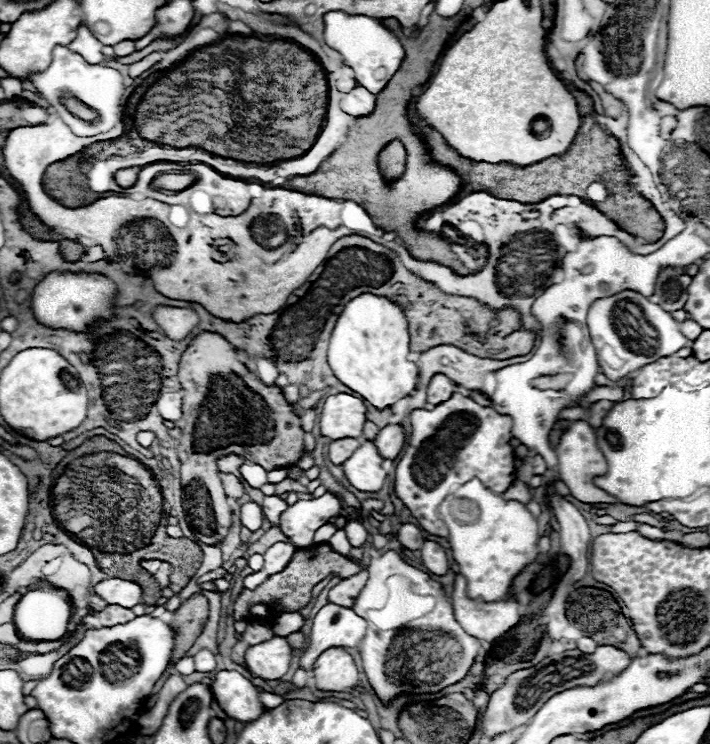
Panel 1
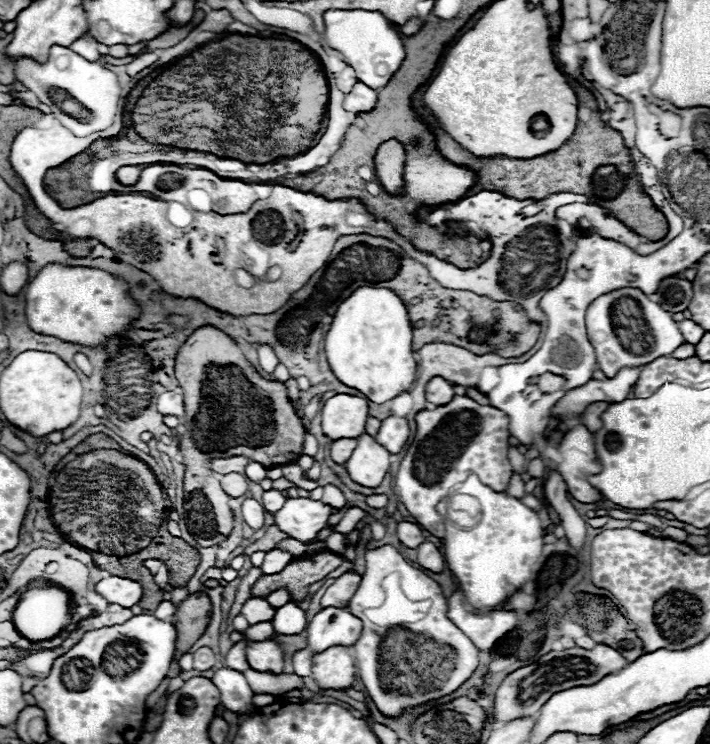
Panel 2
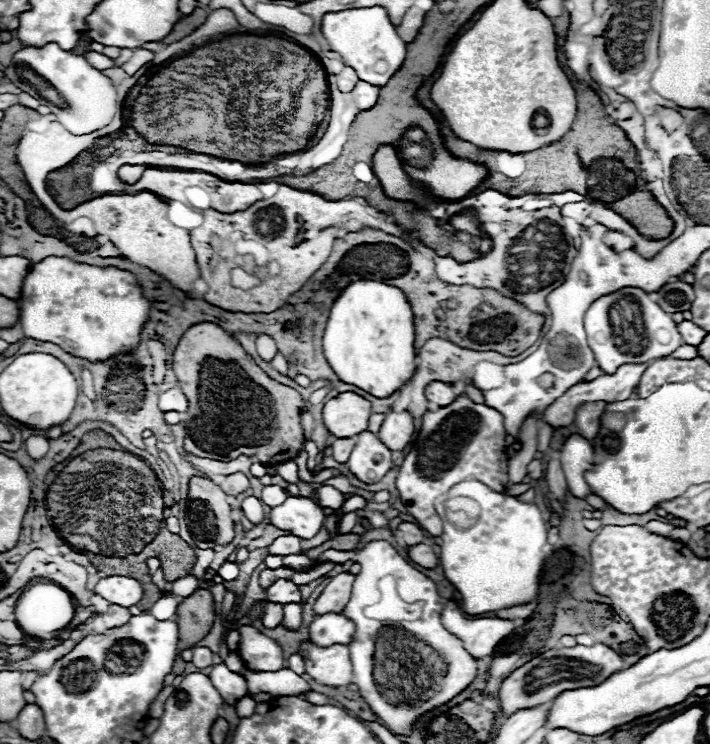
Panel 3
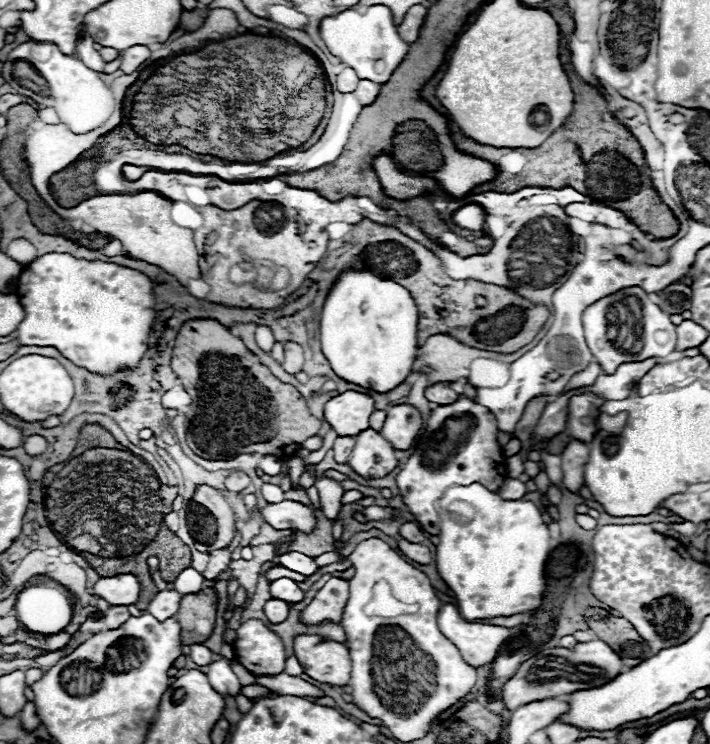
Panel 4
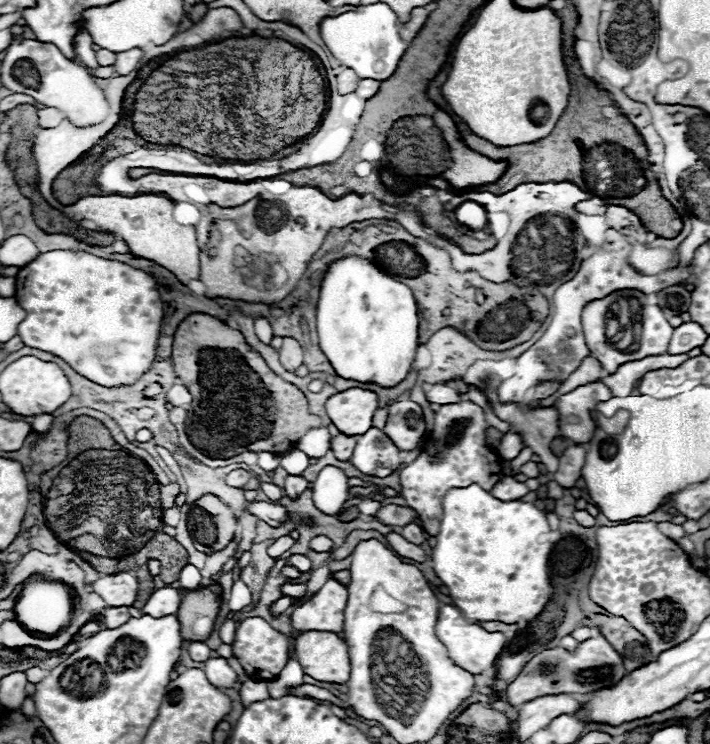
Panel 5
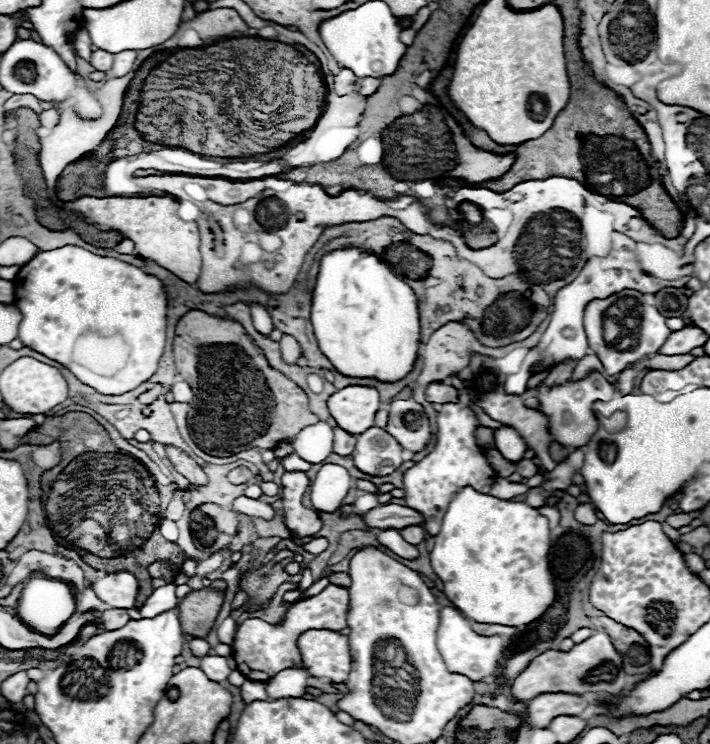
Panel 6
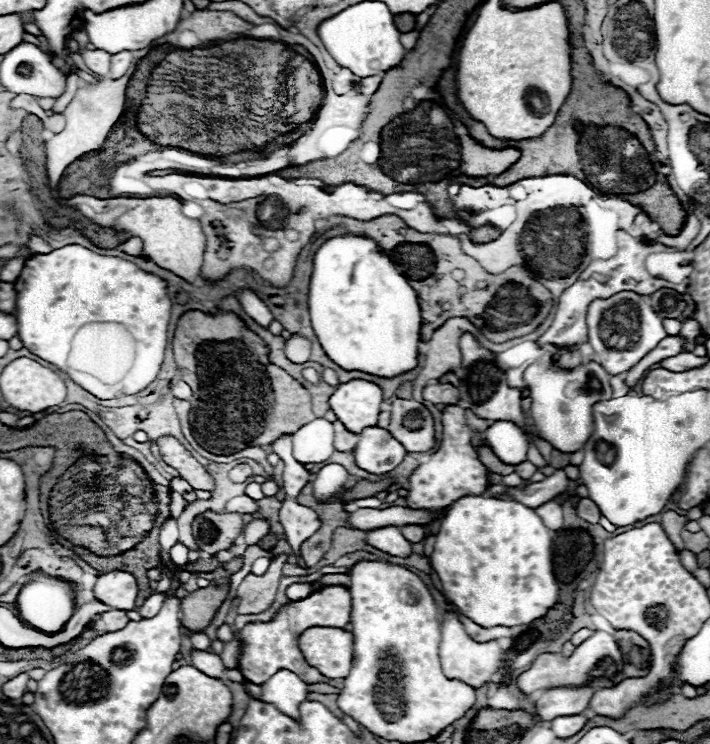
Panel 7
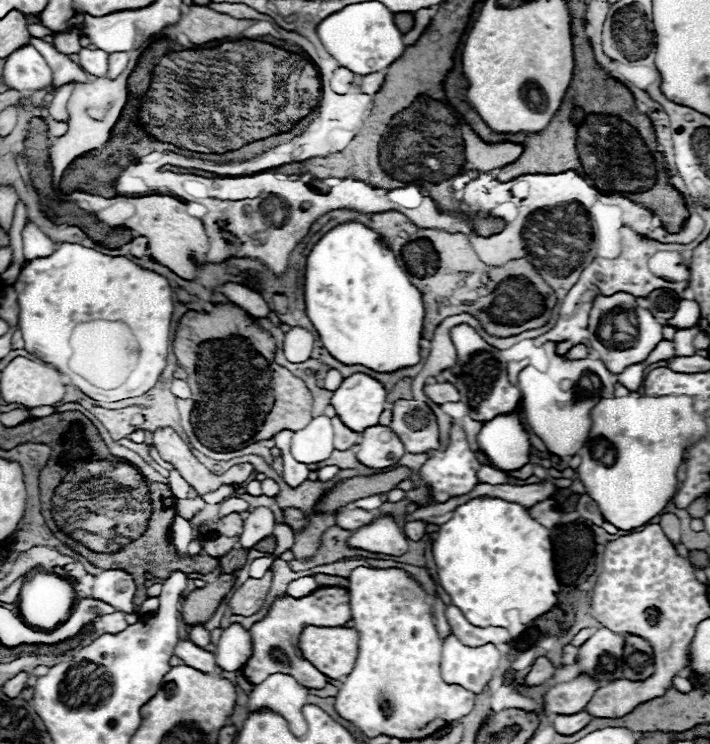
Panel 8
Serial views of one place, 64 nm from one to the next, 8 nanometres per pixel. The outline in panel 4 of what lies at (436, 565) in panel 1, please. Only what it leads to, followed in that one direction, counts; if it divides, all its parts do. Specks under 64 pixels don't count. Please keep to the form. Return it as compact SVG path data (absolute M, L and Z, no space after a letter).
M400 540L398 546L400 546L400 552L402 552L404 556L408 556L410 560L414 560L414 562L418 562L418 564L430 564L430 562L432 562L432 552L430 552L428 546L410 544L410 542L406 542L406 540Z

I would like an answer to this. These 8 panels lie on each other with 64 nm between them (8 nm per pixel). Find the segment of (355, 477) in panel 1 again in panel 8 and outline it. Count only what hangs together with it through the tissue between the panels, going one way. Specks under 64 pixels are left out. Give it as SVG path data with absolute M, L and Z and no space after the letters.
M370 426L362 432L362 442L358 444L356 458L360 464L384 470L398 466L398 460L404 456L404 446L388 426Z

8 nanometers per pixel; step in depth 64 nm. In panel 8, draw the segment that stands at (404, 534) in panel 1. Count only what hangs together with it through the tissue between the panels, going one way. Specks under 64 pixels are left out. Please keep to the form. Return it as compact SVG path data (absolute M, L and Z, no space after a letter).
M406 522L402 526L402 532L406 534L408 540L418 542L418 540L422 540L426 536L426 522Z

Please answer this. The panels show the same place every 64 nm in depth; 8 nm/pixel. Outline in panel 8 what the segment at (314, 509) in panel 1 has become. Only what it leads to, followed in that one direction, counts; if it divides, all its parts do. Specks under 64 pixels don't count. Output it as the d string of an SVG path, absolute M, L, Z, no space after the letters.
M234 496L234 498L228 498L220 504L220 518L226 516L226 514L232 514L232 512L248 512L248 510L250 510L248 502Z

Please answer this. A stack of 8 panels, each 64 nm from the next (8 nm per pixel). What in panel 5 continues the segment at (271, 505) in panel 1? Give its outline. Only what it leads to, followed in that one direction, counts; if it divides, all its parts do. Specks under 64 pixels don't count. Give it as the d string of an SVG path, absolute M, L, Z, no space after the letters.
M262 482L262 484L260 484L260 488L262 488L262 492L264 492L272 502L276 502L276 500L280 500L280 498L284 496L284 490L282 490L282 488L278 488L276 484Z

